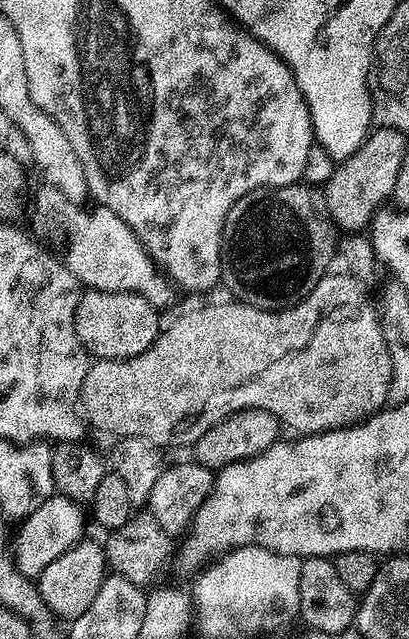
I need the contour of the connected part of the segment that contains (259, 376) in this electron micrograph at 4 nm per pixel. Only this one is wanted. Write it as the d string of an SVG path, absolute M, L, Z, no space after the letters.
M330 271L307 294L303 302L299 302L293 308L285 308L281 312L268 312L262 308L256 308L250 304L240 302L228 302L229 304L209 304L206 308L197 308L194 312L185 312L178 320L173 320L164 325L157 340L143 354L126 360L97 360L90 363L87 370L87 378L81 387L80 407L83 409L84 419L90 429L98 428L101 432L114 432L117 438L137 437L158 449L181 448L197 443L203 434L207 434L210 422L223 420L232 412L241 412L245 408L258 408L275 414L275 418L281 421L286 429L294 428L297 434L312 434L314 432L329 432L333 428L348 428L351 424L357 424L365 420L374 412L380 412L386 407L389 400L389 387L393 377L393 359L387 350L387 342L383 338L381 318L378 309L365 297L362 281L356 276L350 276L344 271Z

